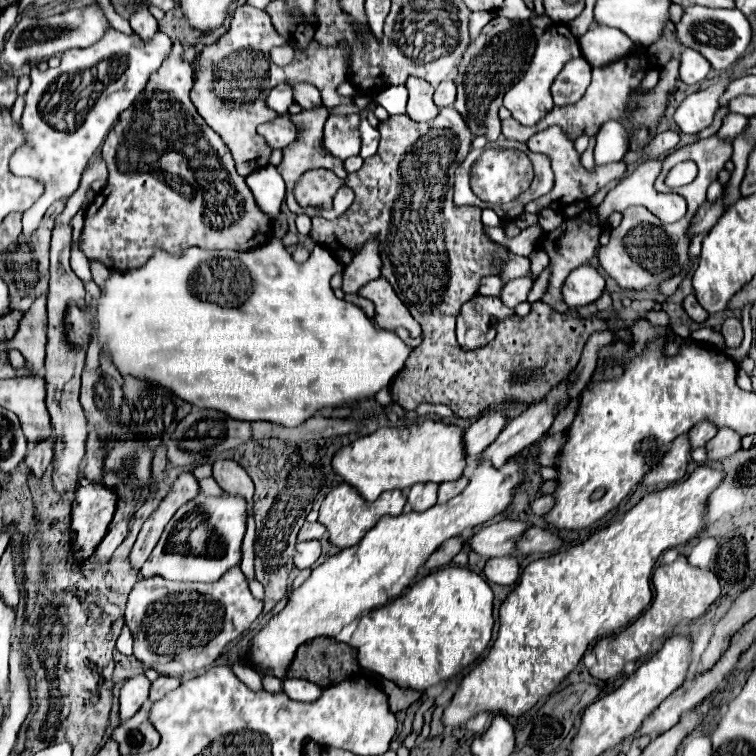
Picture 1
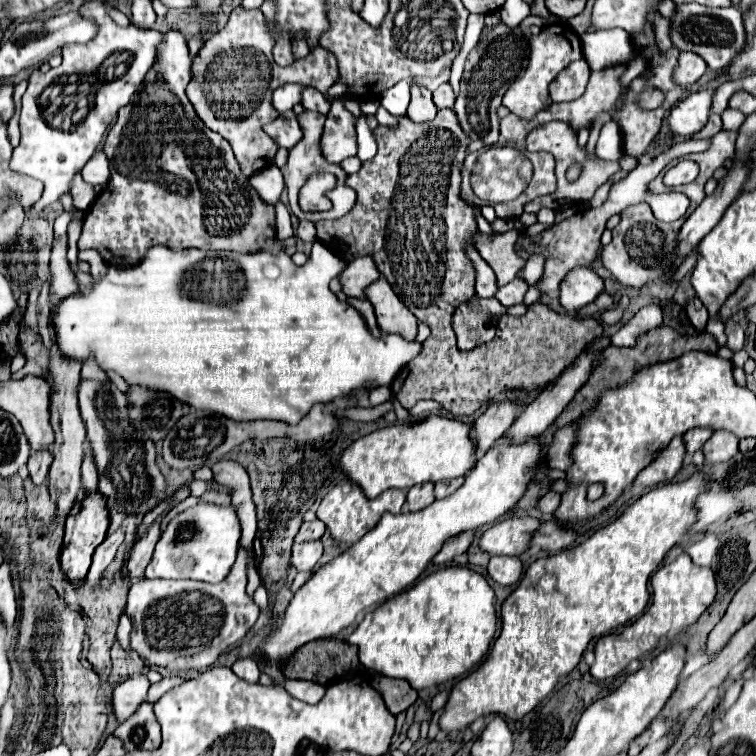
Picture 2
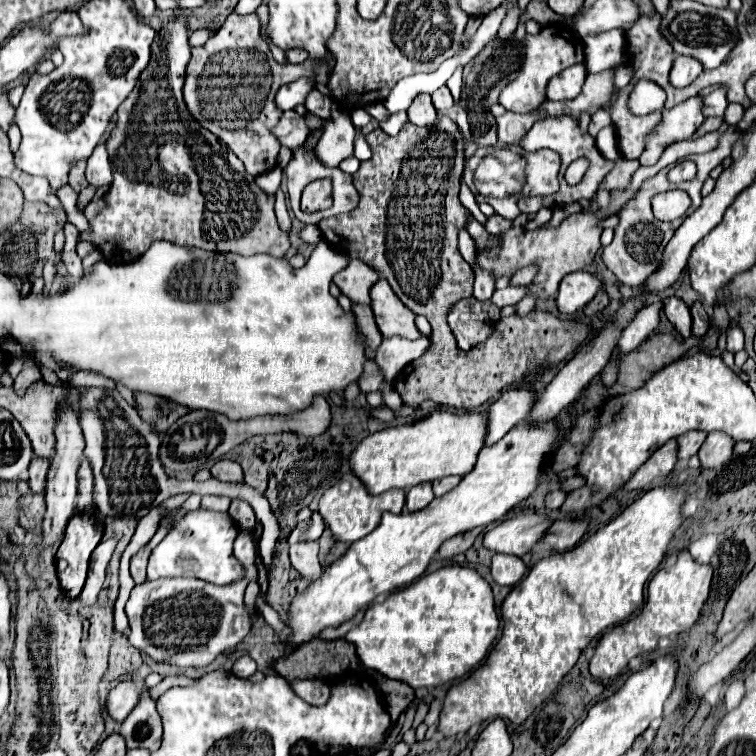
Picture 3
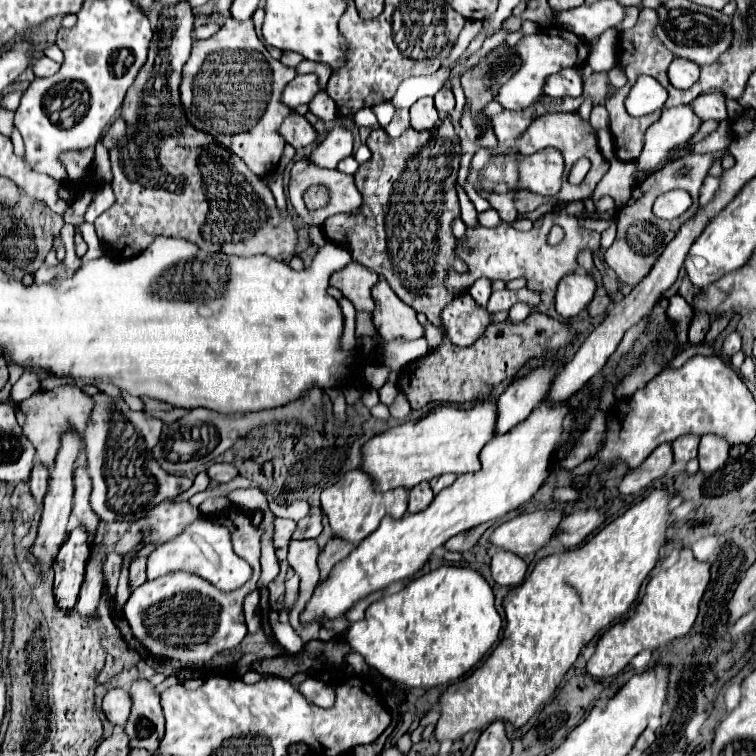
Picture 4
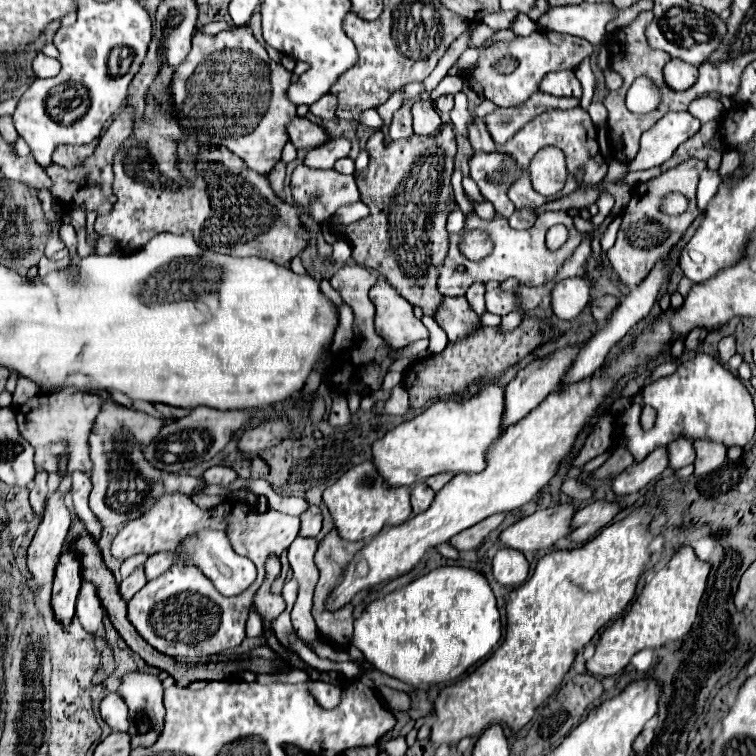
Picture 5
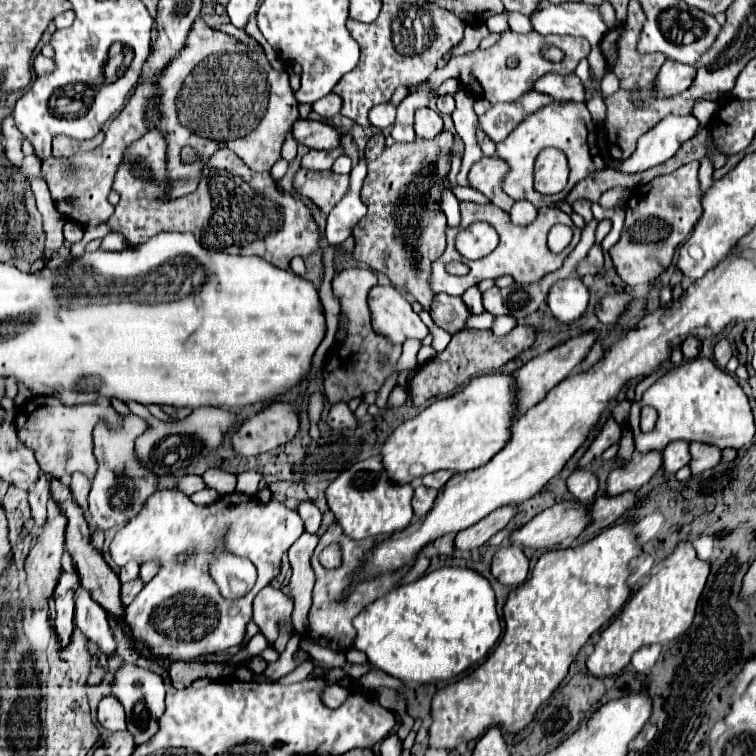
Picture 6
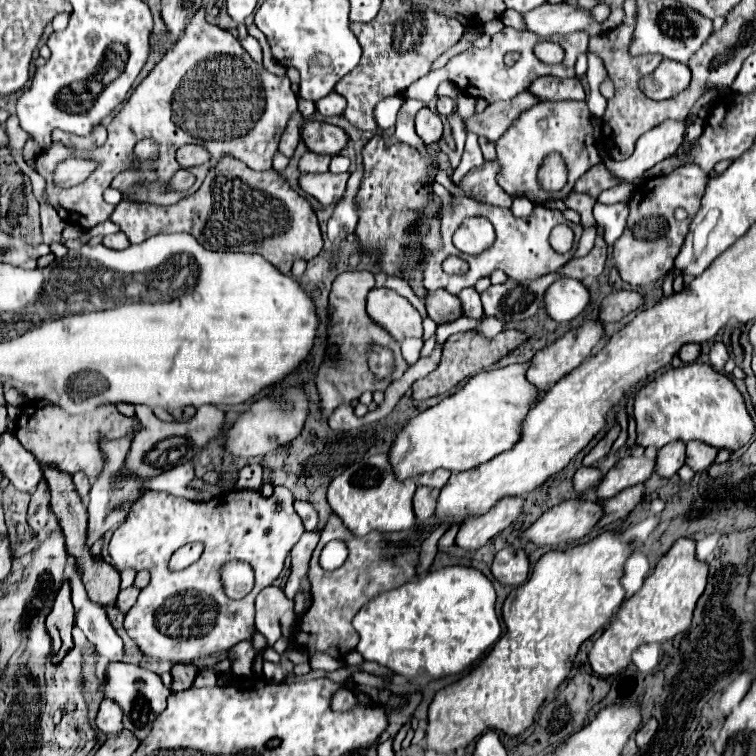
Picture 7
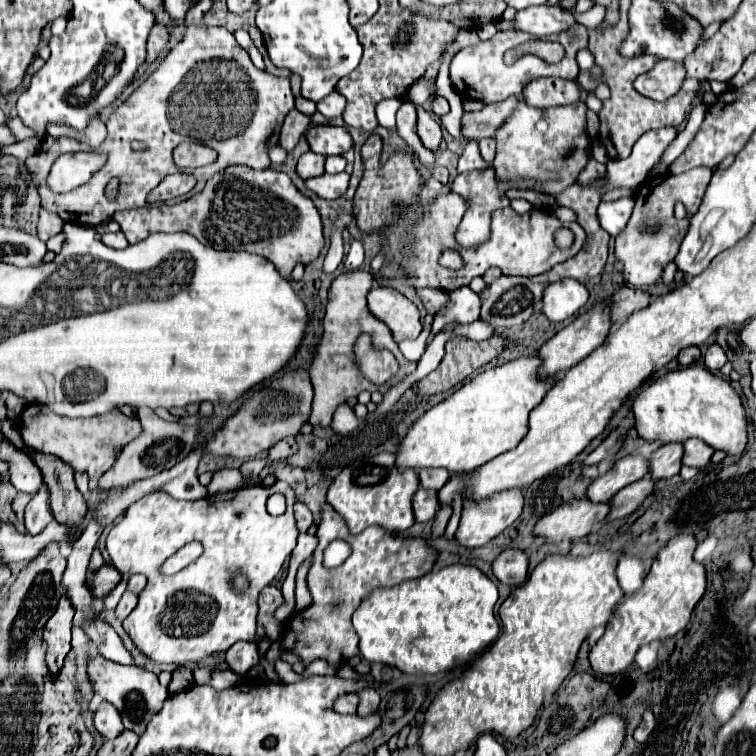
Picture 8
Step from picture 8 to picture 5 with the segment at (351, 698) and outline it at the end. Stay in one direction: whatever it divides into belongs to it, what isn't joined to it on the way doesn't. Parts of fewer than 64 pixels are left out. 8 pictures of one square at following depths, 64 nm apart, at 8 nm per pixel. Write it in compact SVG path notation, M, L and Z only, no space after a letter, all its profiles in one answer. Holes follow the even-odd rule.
M310 682L310 694L322 708L336 708L342 698L342 688L328 682Z

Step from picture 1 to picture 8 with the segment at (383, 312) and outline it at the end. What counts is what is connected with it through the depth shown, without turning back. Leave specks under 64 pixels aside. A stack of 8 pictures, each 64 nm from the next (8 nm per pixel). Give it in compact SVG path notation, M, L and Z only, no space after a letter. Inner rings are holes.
M374 288L368 294L370 312L382 320L390 330L396 342L412 340L422 332L418 308L392 288Z

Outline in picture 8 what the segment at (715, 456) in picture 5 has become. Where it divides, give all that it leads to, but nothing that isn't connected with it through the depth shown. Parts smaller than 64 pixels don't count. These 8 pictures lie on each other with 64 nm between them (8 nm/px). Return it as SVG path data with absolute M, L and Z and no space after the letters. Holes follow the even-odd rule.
M688 438L684 444L684 458L682 464L686 466L706 466L714 454L714 448L704 444L698 438Z

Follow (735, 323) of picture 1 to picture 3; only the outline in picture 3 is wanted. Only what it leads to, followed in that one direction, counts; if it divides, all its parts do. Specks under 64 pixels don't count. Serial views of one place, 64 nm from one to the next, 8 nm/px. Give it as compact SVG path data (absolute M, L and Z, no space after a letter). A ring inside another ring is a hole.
M730 328L726 338L726 350L728 352L740 352L744 348L744 334L740 328Z

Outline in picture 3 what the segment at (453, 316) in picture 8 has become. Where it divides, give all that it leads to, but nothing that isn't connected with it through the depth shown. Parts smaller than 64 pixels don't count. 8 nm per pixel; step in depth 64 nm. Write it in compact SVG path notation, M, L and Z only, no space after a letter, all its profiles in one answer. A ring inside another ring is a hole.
M476 268L476 278L474 278L474 298L476 300L490 300L494 292L494 278L490 278L490 272L478 270Z

